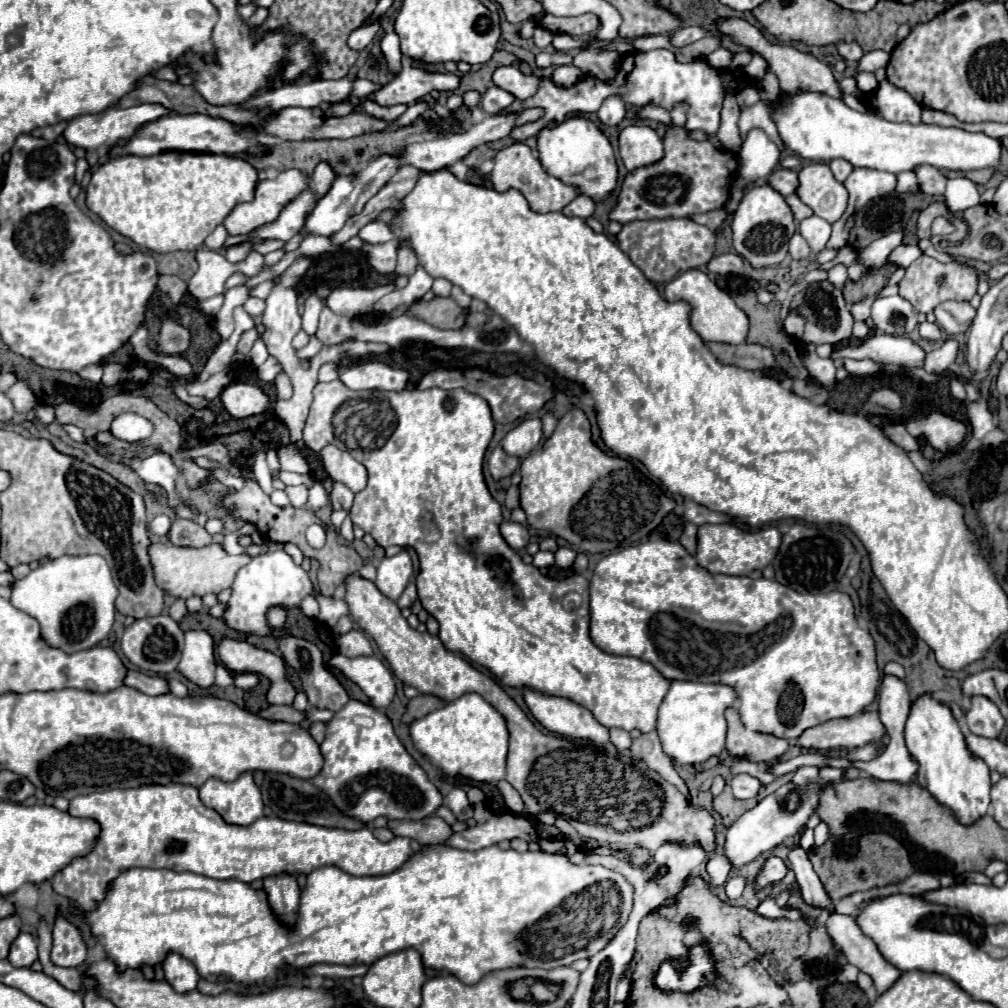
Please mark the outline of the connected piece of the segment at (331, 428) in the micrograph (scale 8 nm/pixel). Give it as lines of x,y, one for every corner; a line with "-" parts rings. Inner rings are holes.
340,380
328,382
328,384
318,384
314,388
314,402
310,406
310,414
306,418
306,426
302,432
302,440
314,450
320,452
320,448
328,444
336,444
342,448
348,446
348,452
366,466
368,470
368,486
356,494
354,504
350,508
350,516
352,522
356,526
360,526
364,532
368,532
380,546
402,546
402,548
414,548
420,560
420,572
416,574
416,584
418,584
418,598
422,602
422,606
438,620
440,624
440,632
438,638
442,640
442,644
452,650
452,652
460,652
466,658
470,658
472,662
488,668
496,678
506,676
506,680
500,680
506,686
530,686
538,692
544,694
552,694
552,696
564,696
574,700
580,706
586,706
594,718
606,726
606,728
622,728
622,730
634,730
638,728
640,732
654,732
656,730
656,720
658,720
658,708
670,688
670,680
664,678
650,662
644,662
640,658
632,658
632,656
616,656
616,654
608,654
604,650
600,650
588,632
588,624
590,624
590,614
588,614
588,580
582,574
574,574
570,578
564,580
554,580
548,576
542,576
540,570
532,564
524,564
522,558
516,554
516,550
512,550
504,538
500,536
500,522
502,522
502,512
500,512
500,504
490,496
484,476
482,476
482,460
484,460
484,452
492,440
494,434
494,420
488,408
488,402
482,400
476,394
470,394
462,388
456,390
442,390
442,388
430,388
430,390
402,390
402,392
382,392
382,390
364,390
364,392
354,392
348,390
-
570,592
578,592
582,596
582,604
574,610
566,610
564,606
564,598

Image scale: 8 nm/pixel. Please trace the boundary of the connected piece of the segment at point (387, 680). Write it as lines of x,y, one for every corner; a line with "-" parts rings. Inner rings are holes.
334,654
328,660
328,666
338,668
346,678
358,684
376,708
386,708
392,702
394,698
392,672
376,656
348,658
342,654

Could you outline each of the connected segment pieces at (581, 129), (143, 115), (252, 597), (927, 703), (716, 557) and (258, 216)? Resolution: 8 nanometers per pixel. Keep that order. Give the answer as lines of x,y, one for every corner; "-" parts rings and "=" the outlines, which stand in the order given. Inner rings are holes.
576,114
558,124
548,122
538,132
536,140
542,166
546,168
546,172
560,178
564,184
578,186
582,194
588,194
594,200
604,200
616,188
618,168
616,168
614,150
608,138
598,130
598,126
592,120
=
140,104
140,106
134,106
134,108
108,108
100,114
90,114
90,116
78,116
78,118
72,118
64,130
64,138
68,144
72,146
80,146
80,148
86,148
86,150
96,150
100,146
114,146
122,140
128,140
136,128
140,128
142,124
146,122
152,122
160,116
168,114
168,110
160,104
=
284,550
262,554
262,556
256,556
244,568
240,568
240,572
236,574
236,580
232,584
232,596
222,614
222,620
230,628
234,628
246,636
250,636
250,634
270,636
272,628
268,624
266,612
274,606
300,608
304,596
316,596
316,586
310,580
308,572
302,566
298,566
292,560
292,556
286,554
=
922,694
912,702
906,722
906,746
914,760
920,764
918,784
932,792
932,796
950,808
962,824
984,816
990,804
990,770
986,762
972,754
966,738
952,716
952,710
936,700
932,694
=
702,524
698,528
696,560
702,568
706,568
712,574
748,576
752,570
762,570
774,560
780,546
780,538
782,536
774,526
750,532
732,524
=
284,170
274,180
262,180
262,182
258,182
256,190
254,190
254,200
236,204
234,210
228,214
228,218
224,220
224,226
228,228
230,234
242,234
244,236
244,234
252,232
256,226
262,226
266,222
276,220
278,214
280,214
280,210
286,204
290,204
304,190
308,190
308,182
306,182
304,174
300,170

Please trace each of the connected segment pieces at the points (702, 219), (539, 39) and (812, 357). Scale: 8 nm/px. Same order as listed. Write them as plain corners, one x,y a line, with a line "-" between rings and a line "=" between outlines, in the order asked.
724,208
722,210
716,210
716,212
706,212
706,214
696,214
696,216
690,216
692,220
696,220
698,224
704,224
704,226
708,226
710,230
716,230
720,224
722,224
722,220
726,218
726,212
724,212
=
536,28
534,30
534,44
538,46
538,48
546,48
546,46
550,46
550,42
552,42
552,38
554,38
554,34
552,32
548,32
548,30
544,30
544,28
=
806,354
804,356
804,366
810,370
810,374
824,386
824,388
832,388
838,384
836,380
836,366
830,358
822,360
816,354

